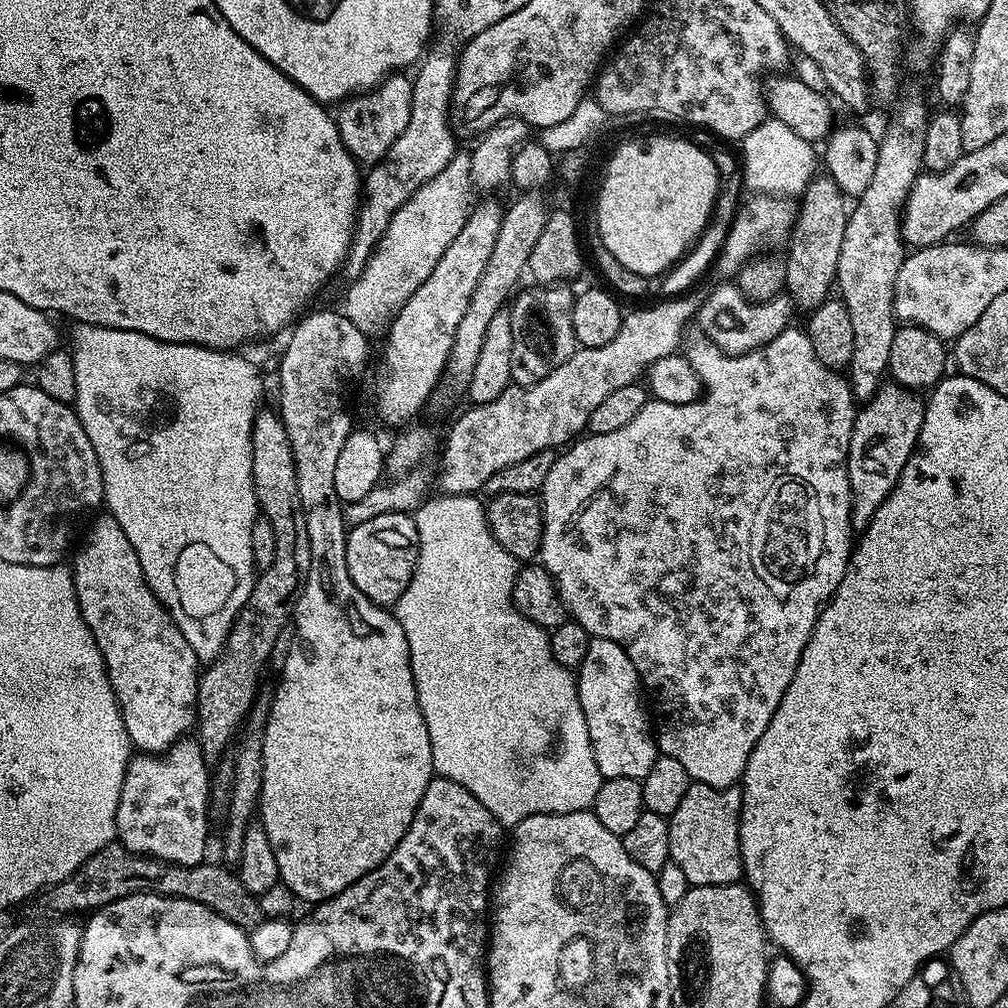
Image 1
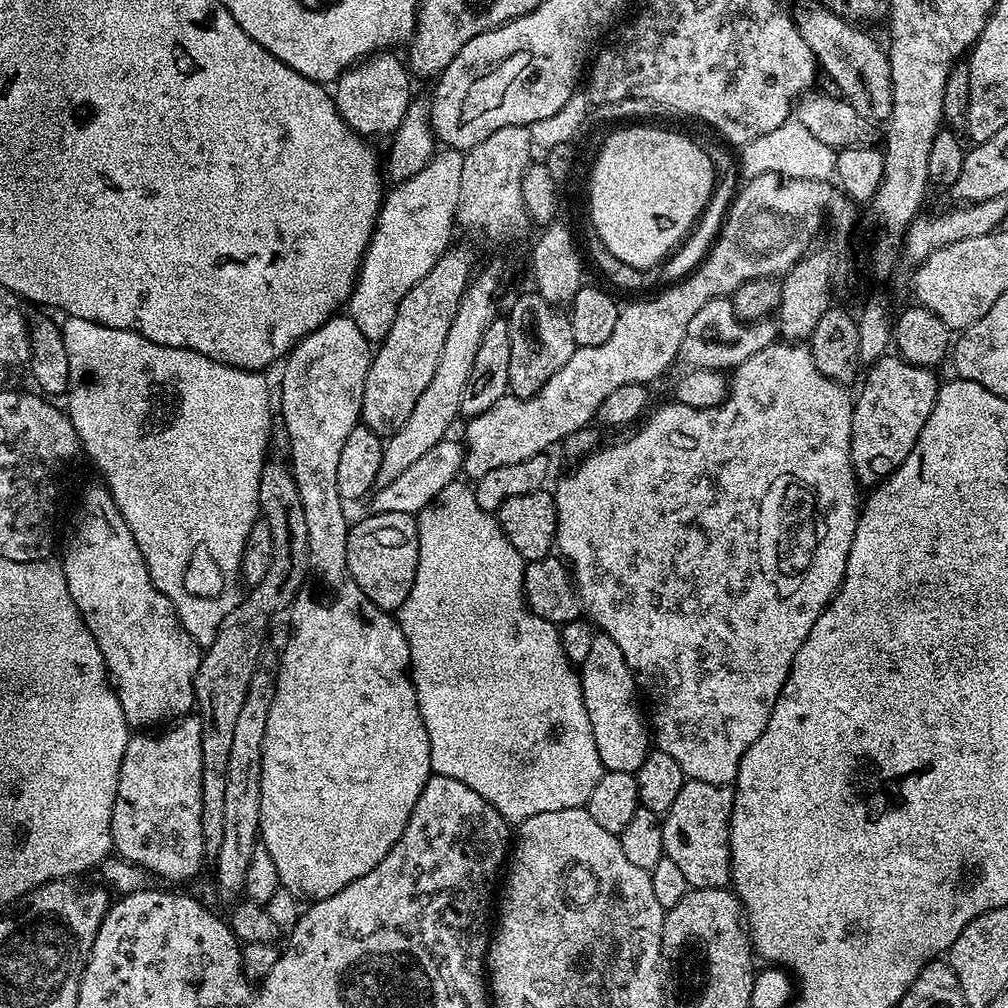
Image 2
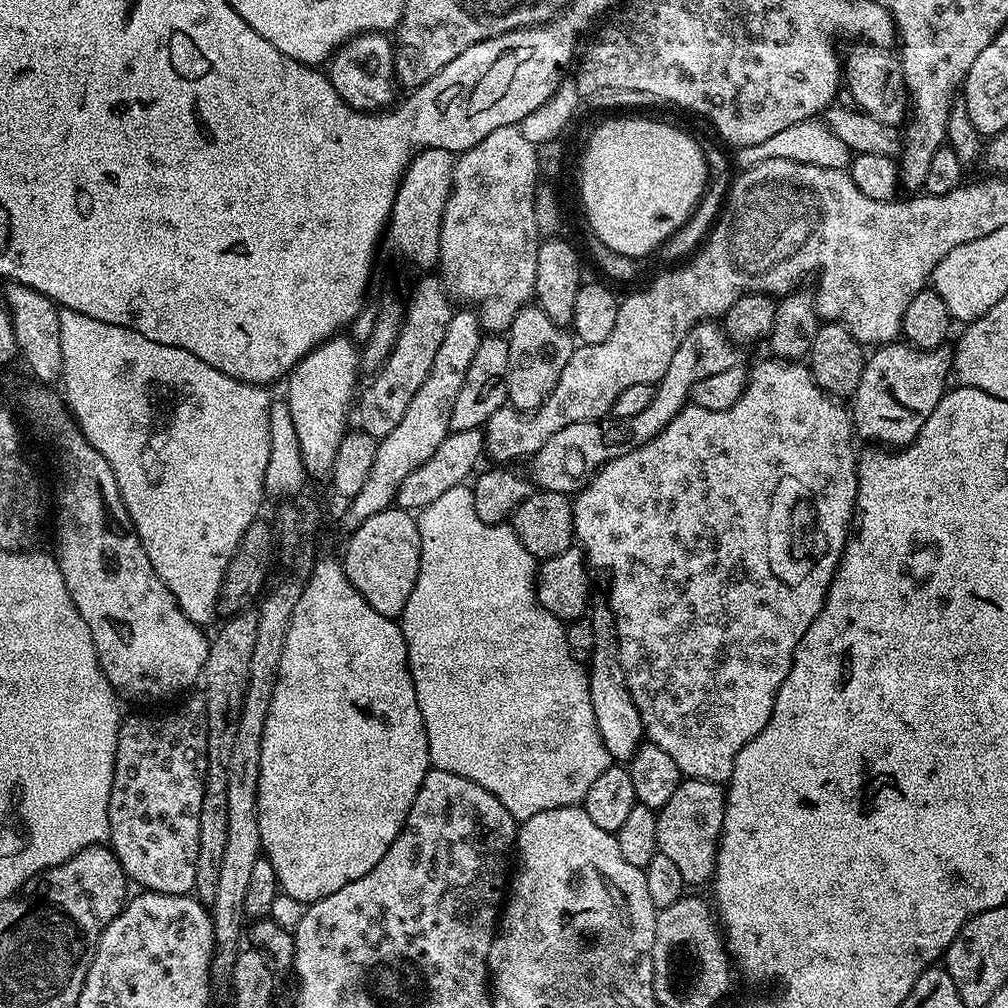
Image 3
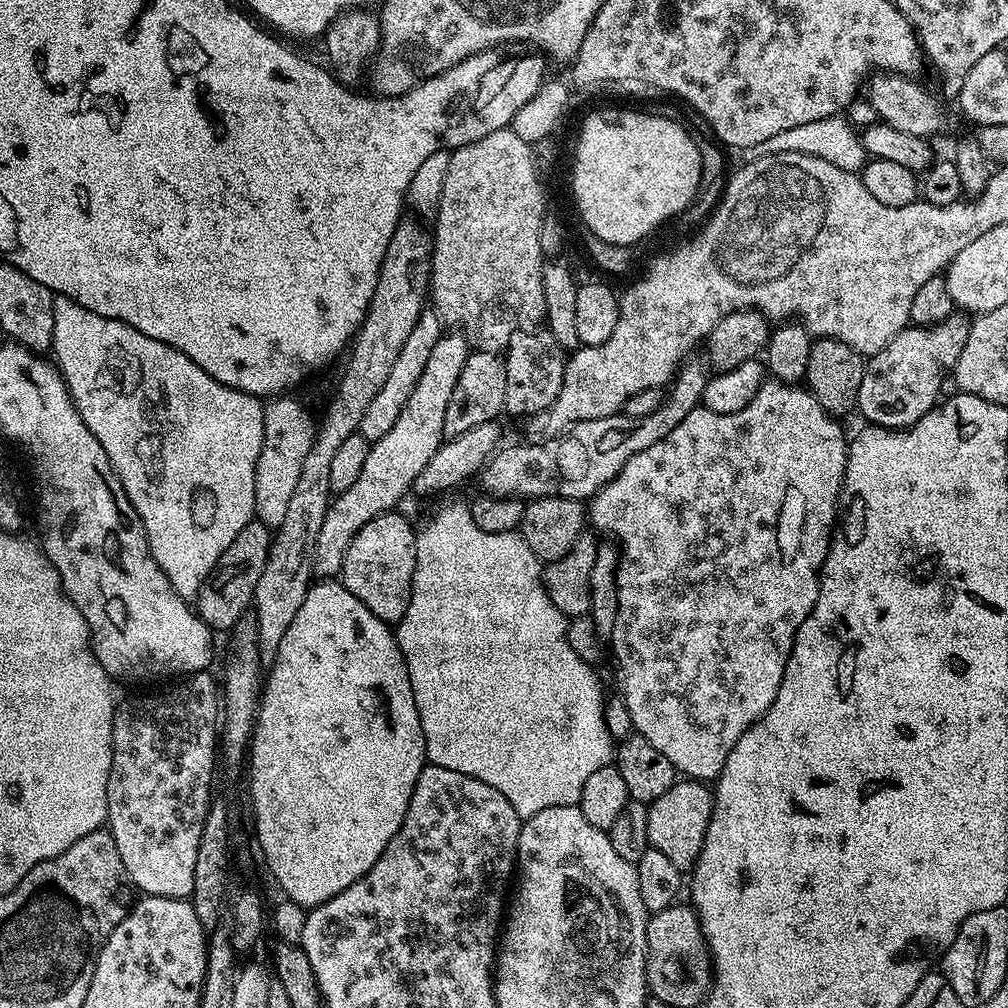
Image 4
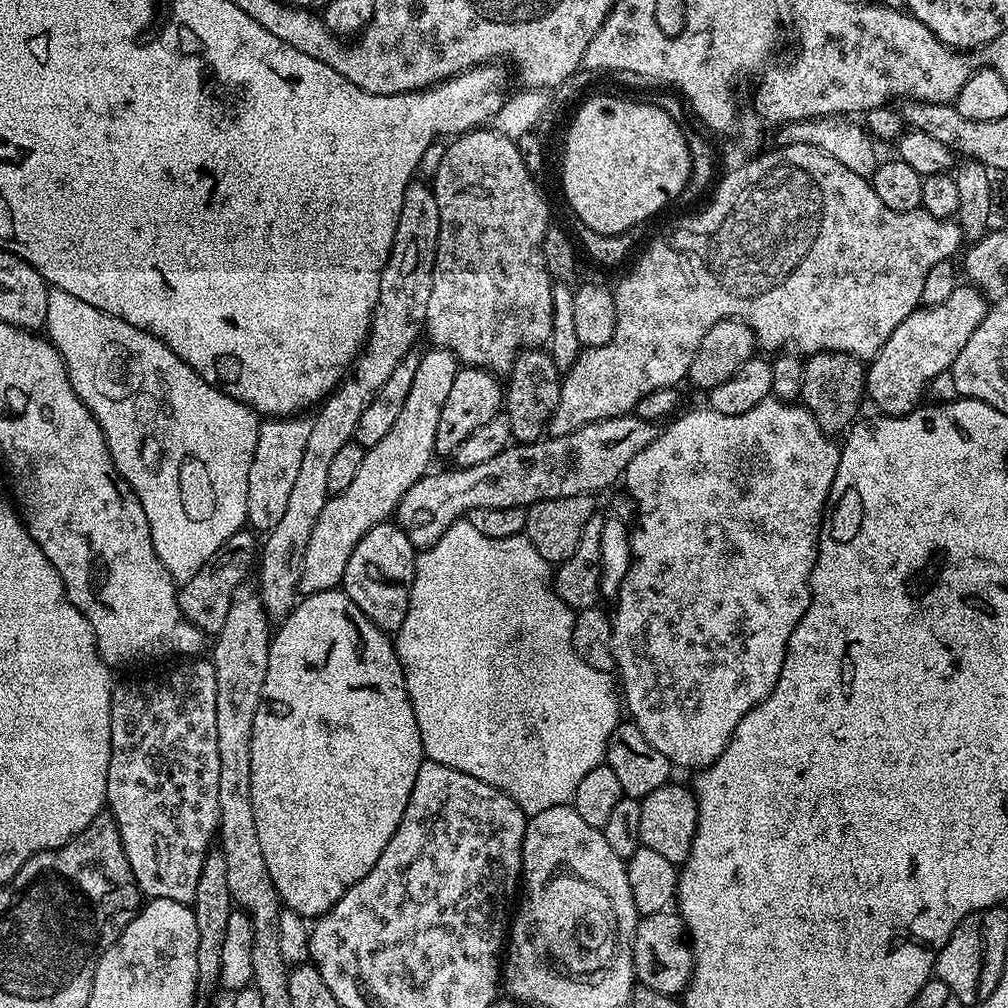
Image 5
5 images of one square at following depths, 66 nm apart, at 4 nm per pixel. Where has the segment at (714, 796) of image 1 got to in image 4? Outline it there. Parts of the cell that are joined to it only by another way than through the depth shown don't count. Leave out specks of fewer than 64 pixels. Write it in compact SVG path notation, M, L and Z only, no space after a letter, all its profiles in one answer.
M680 778L677 779L674 786L670 786L670 790L666 790L666 794L662 794L662 798L658 798L648 805L648 813L646 814L648 846L654 850L659 850L669 862L678 866L678 870L682 874L695 868L696 859L700 857L700 851L706 838L706 830L710 826L710 818L712 817L713 795L713 789L707 783Z

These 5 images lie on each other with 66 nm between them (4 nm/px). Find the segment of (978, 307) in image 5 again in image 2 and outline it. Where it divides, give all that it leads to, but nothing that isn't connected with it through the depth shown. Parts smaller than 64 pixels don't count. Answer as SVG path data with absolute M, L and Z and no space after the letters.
M885 354L863 373L864 385L860 393L855 393L852 410L852 467L856 469L856 479L861 485L875 486L888 479L888 475L896 469L914 450L918 442L918 434L922 426L926 426L926 418L930 418L930 410L934 410L936 389L938 387L937 373L931 368L919 368L907 364L896 354Z

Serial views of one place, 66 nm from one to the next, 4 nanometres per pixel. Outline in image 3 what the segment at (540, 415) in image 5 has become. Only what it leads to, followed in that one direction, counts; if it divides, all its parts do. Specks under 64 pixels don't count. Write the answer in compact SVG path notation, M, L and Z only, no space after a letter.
M538 306L523 308L509 326L506 339L510 350L510 366L506 370L506 390L511 407L532 412L558 386L566 362L570 362L574 351L574 336L568 328L560 328Z

